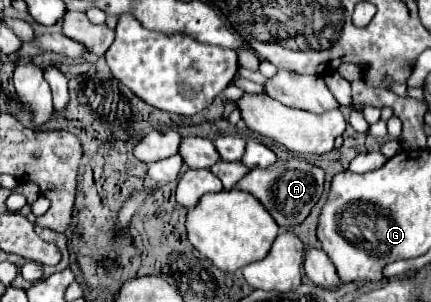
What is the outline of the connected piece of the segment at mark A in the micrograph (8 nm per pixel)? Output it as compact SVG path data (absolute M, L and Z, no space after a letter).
M303 158L277 160L275 166L269 166L267 170L251 170L251 174L247 174L237 188L253 194L281 228L293 228L309 216L311 208L321 198L325 190L325 172Z

